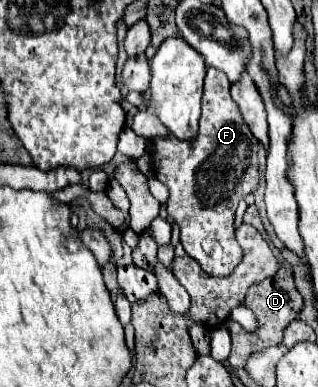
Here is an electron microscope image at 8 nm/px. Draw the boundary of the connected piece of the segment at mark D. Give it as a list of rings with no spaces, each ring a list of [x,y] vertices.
[[[286,262],[282,264],[282,268],[278,270],[278,274],[270,280],[264,280],[260,284],[254,284],[254,288],[250,288],[250,292],[246,294],[246,300],[244,300],[244,306],[250,308],[254,314],[256,314],[256,322],[258,322],[258,328],[254,330],[254,333],[247,333],[237,322],[231,322],[227,328],[232,342],[232,354],[230,354],[230,364],[232,368],[242,368],[246,364],[246,358],[252,354],[252,352],[258,352],[262,348],[268,348],[268,346],[276,346],[282,342],[282,334],[286,330],[286,326],[298,318],[300,310],[302,310],[302,294],[296,292],[296,286],[294,286],[294,278],[292,278],[292,272],[290,268],[286,266]]]

